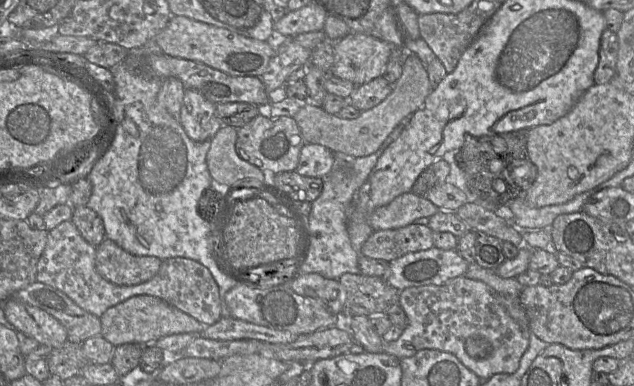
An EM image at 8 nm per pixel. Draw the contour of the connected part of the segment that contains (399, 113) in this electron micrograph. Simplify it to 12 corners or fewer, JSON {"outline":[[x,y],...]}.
{"outline":[[405,54],[391,93],[355,119],[304,102],[306,143],[355,158],[375,153],[431,92],[426,65]]}

